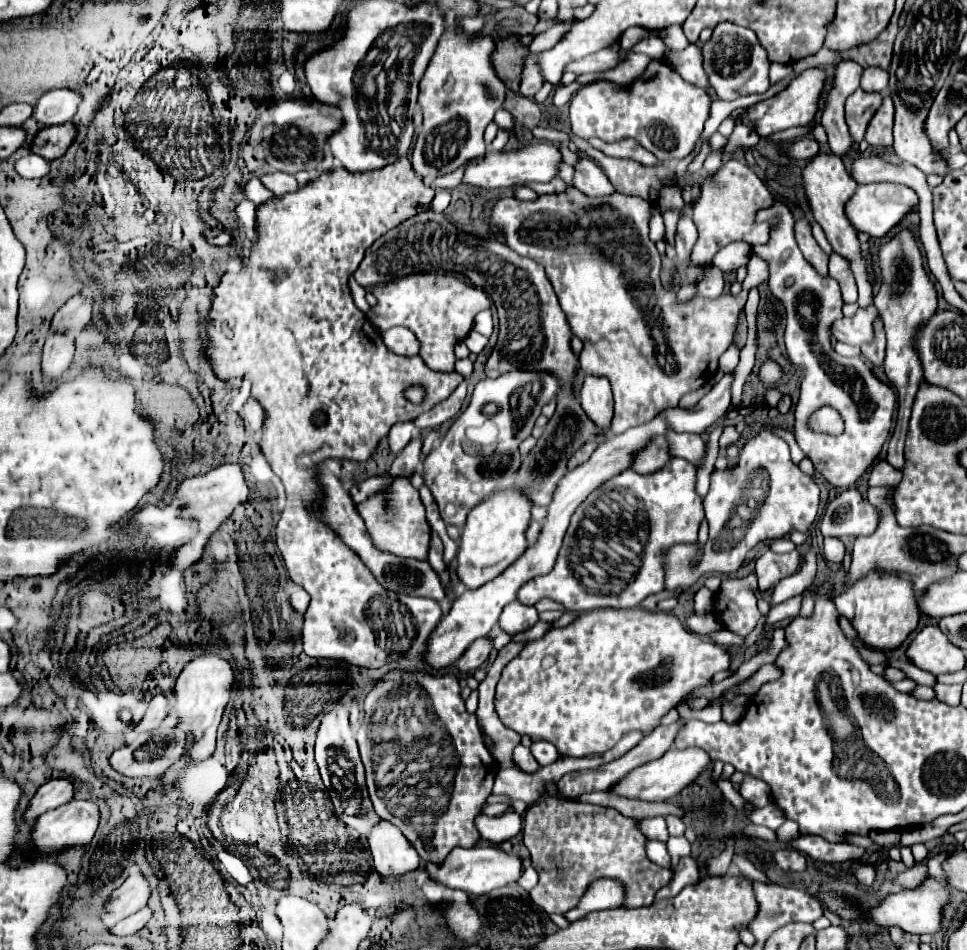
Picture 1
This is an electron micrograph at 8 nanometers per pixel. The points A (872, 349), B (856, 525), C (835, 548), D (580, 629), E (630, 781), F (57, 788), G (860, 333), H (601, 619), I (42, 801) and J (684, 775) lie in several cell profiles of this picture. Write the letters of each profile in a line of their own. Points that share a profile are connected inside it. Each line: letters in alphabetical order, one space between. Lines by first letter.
A
B
C
D H
E J
F I
G

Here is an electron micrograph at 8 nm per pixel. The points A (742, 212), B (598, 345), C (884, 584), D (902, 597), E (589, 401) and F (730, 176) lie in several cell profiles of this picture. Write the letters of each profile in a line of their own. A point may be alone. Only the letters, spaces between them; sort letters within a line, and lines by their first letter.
A F
B
C D
E

